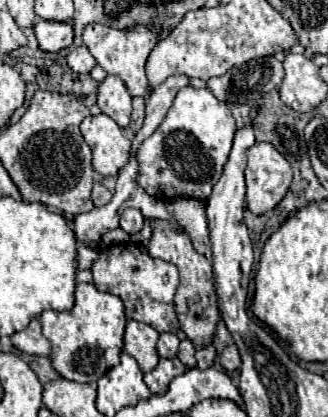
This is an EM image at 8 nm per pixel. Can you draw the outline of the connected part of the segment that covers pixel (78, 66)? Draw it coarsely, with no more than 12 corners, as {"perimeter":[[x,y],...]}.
{"perimeter":[[77,46],[67,54],[73,72],[89,74],[97,64],[87,46]]}

